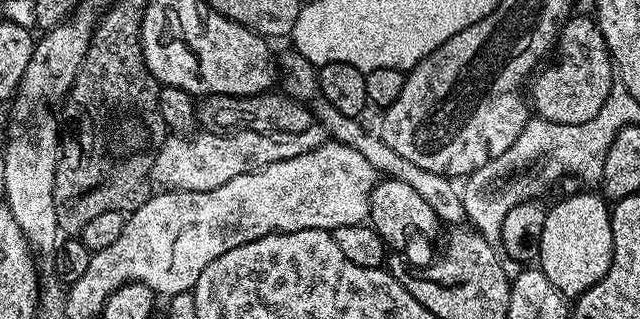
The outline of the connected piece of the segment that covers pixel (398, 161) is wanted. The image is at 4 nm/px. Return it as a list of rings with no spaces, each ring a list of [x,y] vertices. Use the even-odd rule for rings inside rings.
[[[319,97],[317,101],[318,103],[312,106],[313,117],[316,119],[317,125],[325,128],[327,135],[333,141],[343,142],[346,146],[356,148],[356,152],[360,152],[360,156],[364,156],[364,160],[368,160],[368,164],[372,164],[372,168],[376,168],[379,175],[404,180],[404,184],[416,188],[416,193],[428,203],[428,208],[432,208],[439,223],[454,222],[450,224],[458,224],[465,219],[466,213],[462,203],[463,191],[458,191],[454,187],[457,185],[451,179],[440,176],[436,172],[427,172],[424,168],[416,168],[416,164],[412,164],[412,160],[404,160],[404,156],[400,156],[394,149],[388,148],[388,144],[384,144],[381,133],[366,134],[366,130],[361,126],[358,118],[344,116],[344,112],[336,112],[336,108],[332,108],[332,104],[328,104],[328,100],[324,97]]]

